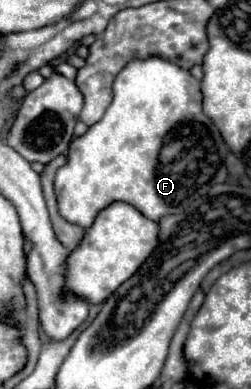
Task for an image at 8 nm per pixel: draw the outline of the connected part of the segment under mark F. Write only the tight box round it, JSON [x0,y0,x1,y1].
[55,58,227,228]

